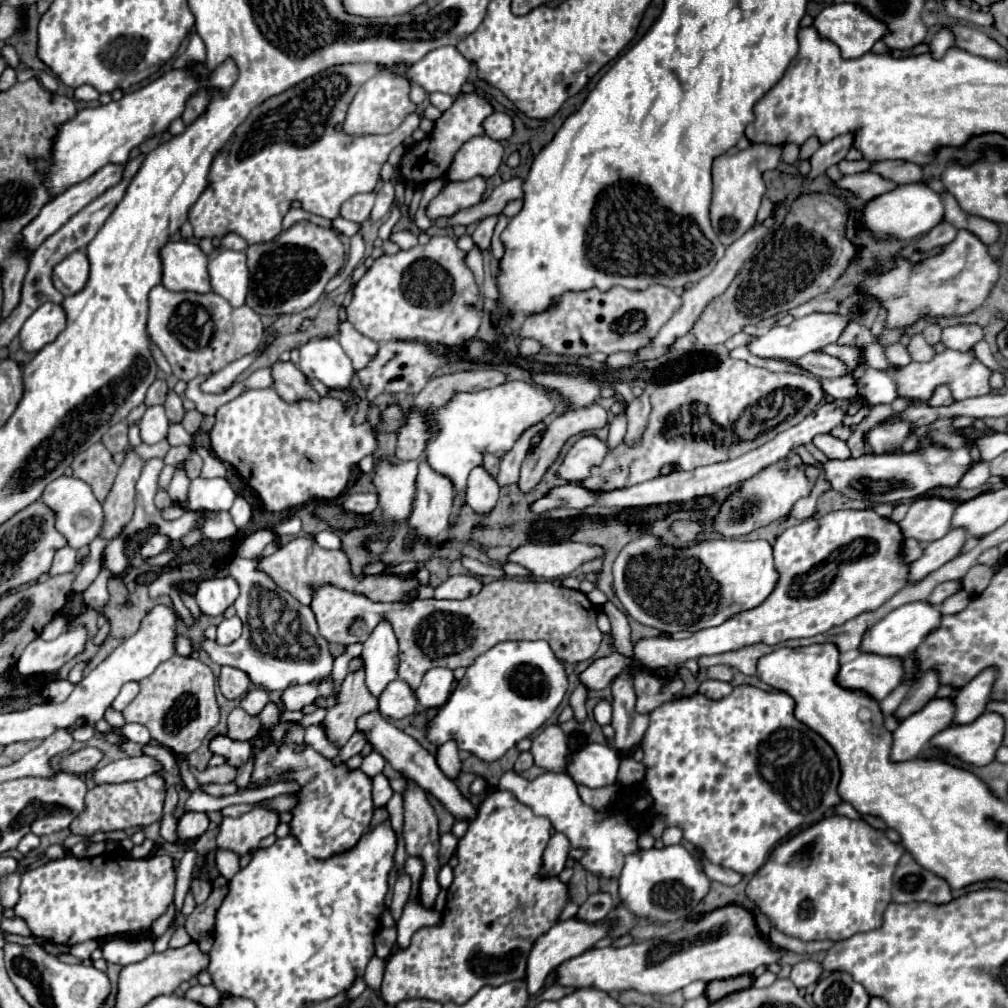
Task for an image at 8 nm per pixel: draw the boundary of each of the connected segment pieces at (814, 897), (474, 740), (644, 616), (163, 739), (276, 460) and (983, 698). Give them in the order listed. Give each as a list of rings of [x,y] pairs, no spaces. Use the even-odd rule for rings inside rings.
[[[844,815],[824,817],[798,831],[794,837],[778,843],[764,867],[760,867],[746,885],[746,895],[768,917],[772,927],[790,937],[798,937],[802,941],[842,941],[882,925],[882,913],[892,901],[892,873],[902,853],[902,845],[892,843],[888,837],[884,843],[884,831],[874,829],[864,819],[848,819]]]
[[[506,641],[498,643],[474,665],[468,667],[462,681],[456,683],[448,703],[440,707],[430,723],[426,737],[434,745],[448,739],[458,741],[460,749],[474,753],[484,761],[500,759],[520,739],[530,737],[556,711],[568,687],[562,661],[558,661],[544,641]]]
[[[640,535],[632,539],[616,557],[614,591],[626,611],[642,625],[656,627],[662,633],[700,631],[730,619],[732,613],[760,605],[774,589],[778,573],[772,563],[772,547],[768,541],[736,541],[736,539],[710,539],[690,547],[670,547],[656,535]]]
[[[174,655],[158,665],[158,669],[140,681],[140,693],[122,711],[128,723],[148,727],[152,739],[178,753],[192,753],[202,739],[216,727],[220,719],[218,701],[214,693],[214,675],[208,665],[198,659]]]
[[[272,387],[248,389],[216,411],[216,423],[210,429],[212,451],[246,479],[268,511],[280,513],[292,507],[302,507],[312,499],[338,499],[346,491],[358,463],[378,449],[378,439],[368,419],[360,425],[354,423],[358,407],[358,403],[346,403],[332,395],[320,397],[320,403],[308,403],[308,399],[300,399],[300,403],[284,403]]]
[[[988,667],[982,673],[978,673],[968,685],[964,685],[958,695],[954,697],[956,715],[954,723],[972,723],[978,715],[986,711],[986,703],[990,701],[990,691],[996,681],[996,669]]]

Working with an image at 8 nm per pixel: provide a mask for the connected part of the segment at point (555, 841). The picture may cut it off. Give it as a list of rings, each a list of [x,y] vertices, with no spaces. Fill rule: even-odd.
[[[554,833],[546,851],[544,851],[544,869],[542,875],[560,875],[568,861],[570,843],[564,833]]]

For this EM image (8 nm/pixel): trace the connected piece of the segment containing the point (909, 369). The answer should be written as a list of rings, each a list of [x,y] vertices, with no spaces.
[[[946,349],[944,353],[938,353],[932,361],[928,363],[916,363],[912,361],[910,365],[906,367],[900,367],[898,371],[888,371],[890,377],[896,381],[898,385],[898,395],[904,395],[904,397],[914,397],[914,399],[922,399],[922,401],[928,401],[934,387],[946,383],[950,389],[952,389],[952,395],[954,399],[970,399],[970,397],[980,397],[980,395],[988,395],[990,393],[990,369],[984,367],[976,355],[970,351],[970,353],[960,353],[960,351],[952,351],[952,349]]]

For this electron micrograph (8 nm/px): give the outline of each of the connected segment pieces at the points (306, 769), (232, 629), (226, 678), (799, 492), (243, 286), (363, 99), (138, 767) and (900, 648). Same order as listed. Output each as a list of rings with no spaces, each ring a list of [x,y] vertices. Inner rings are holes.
[[[268,701],[256,717],[260,719],[260,729],[248,741],[252,745],[254,759],[250,781],[258,787],[280,781],[296,781],[300,785],[300,789],[294,793],[298,803],[290,811],[292,821],[288,825],[290,835],[296,835],[296,841],[308,859],[330,859],[340,851],[352,849],[360,835],[368,831],[374,813],[372,779],[360,769],[348,769],[346,763],[332,763],[332,759],[306,745],[306,727],[296,721],[282,721],[282,709],[278,703]],[[270,739],[272,743],[266,745]],[[298,745],[304,745],[304,749],[296,751]]]
[[[234,615],[230,619],[224,619],[218,625],[218,639],[216,639],[216,643],[228,645],[228,643],[236,641],[240,637],[240,631],[242,631],[242,623],[240,623],[240,617],[238,615]]]
[[[222,667],[220,673],[220,691],[226,699],[240,699],[250,685],[248,675],[244,671],[236,671],[236,667]]]
[[[790,455],[788,459],[780,459],[778,463],[762,469],[752,479],[744,481],[742,489],[722,503],[720,513],[714,521],[716,531],[724,537],[740,537],[774,519],[784,517],[800,497],[806,497],[810,493],[810,483],[800,465],[802,459],[798,455]]]
[[[218,251],[210,257],[208,273],[214,293],[224,297],[232,307],[244,305],[248,293],[248,265],[244,251]]]
[[[380,71],[376,77],[366,81],[362,89],[358,89],[354,101],[348,107],[346,119],[342,123],[342,131],[350,137],[360,135],[386,135],[392,133],[408,113],[414,113],[416,105],[410,101],[410,83],[404,77],[396,77],[392,73]]]
[[[140,755],[140,757],[124,757],[114,761],[94,773],[94,783],[124,783],[138,781],[162,769],[162,763],[156,757]]]
[[[916,601],[916,603],[908,603],[902,605],[894,611],[890,611],[880,623],[876,623],[870,631],[866,631],[860,649],[866,653],[878,653],[878,655],[886,655],[886,657],[906,657],[910,655],[936,627],[940,627],[940,619],[942,613],[936,605],[928,603],[928,601]]]

